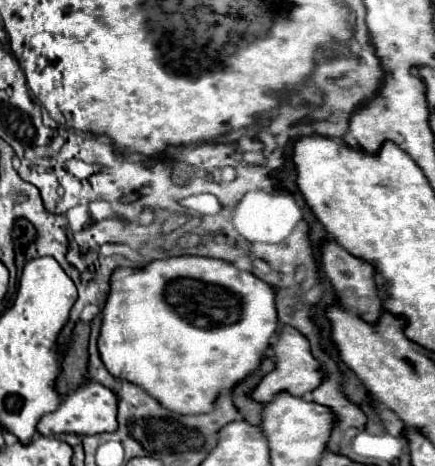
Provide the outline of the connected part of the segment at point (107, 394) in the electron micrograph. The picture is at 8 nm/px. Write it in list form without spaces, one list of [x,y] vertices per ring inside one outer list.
[[[86,382],[80,390],[66,396],[66,400],[60,404],[58,410],[46,414],[38,422],[38,432],[44,436],[62,434],[62,432],[74,432],[74,434],[102,434],[102,432],[114,432],[118,428],[118,396],[110,388],[98,384],[98,382]]]

